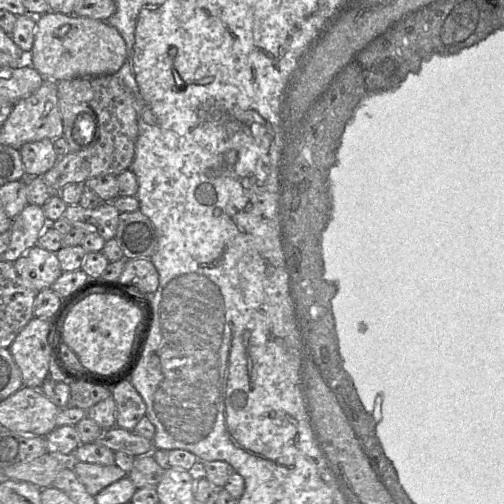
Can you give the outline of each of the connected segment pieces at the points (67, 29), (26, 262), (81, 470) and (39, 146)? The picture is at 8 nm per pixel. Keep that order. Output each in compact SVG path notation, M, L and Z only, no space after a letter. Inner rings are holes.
M52 11L34 17L36 30L28 61L30 66L45 79L61 81L79 77L114 75L126 60L124 39L115 27L105 21Z
M38 245L25 251L13 265L24 283L36 292L51 288L63 272L56 252Z
M72 459L72 469L87 492L93 497L109 485L127 476L127 473L115 464L99 465Z
M50 139L25 143L18 151L28 178L42 176L59 158Z

